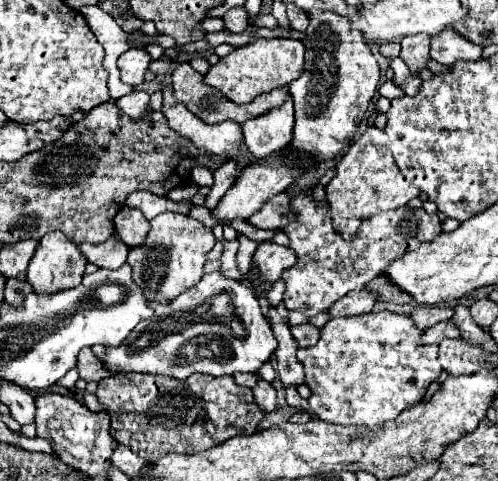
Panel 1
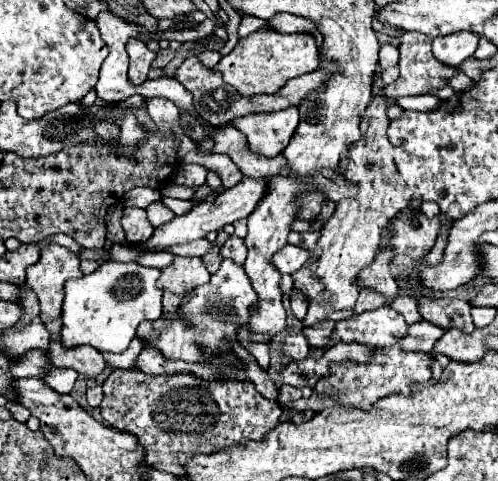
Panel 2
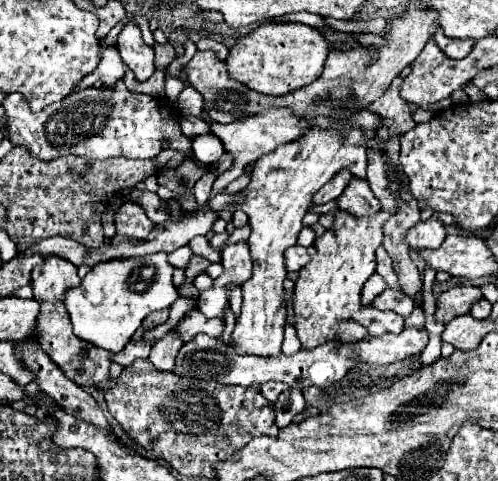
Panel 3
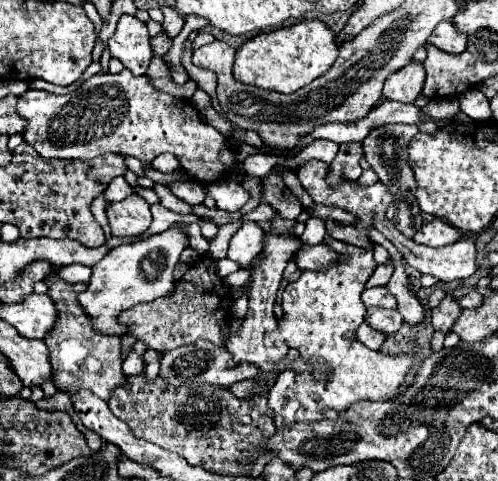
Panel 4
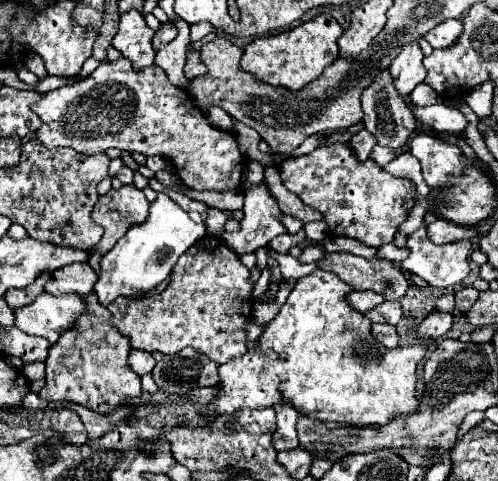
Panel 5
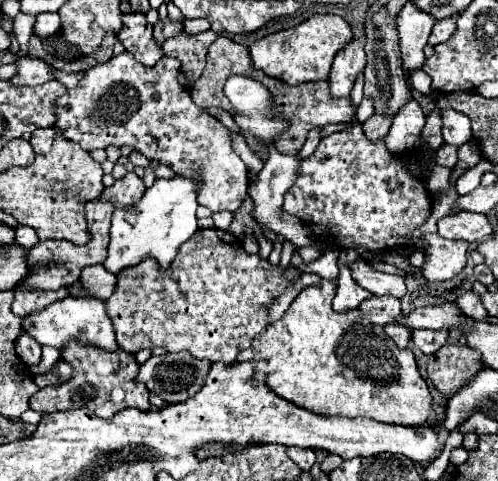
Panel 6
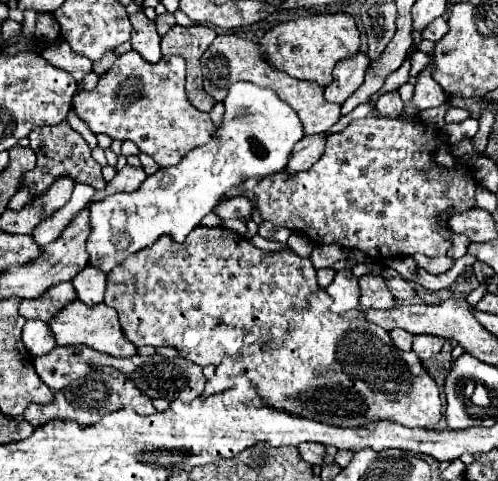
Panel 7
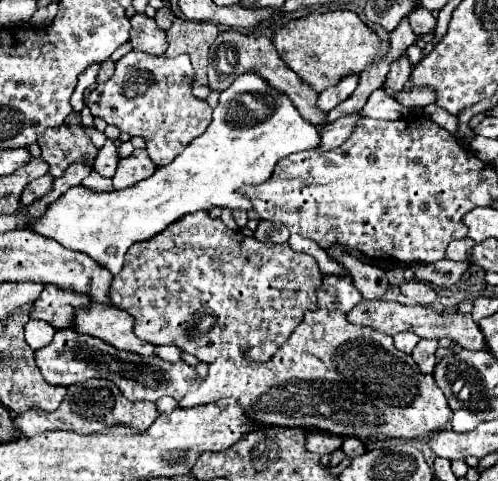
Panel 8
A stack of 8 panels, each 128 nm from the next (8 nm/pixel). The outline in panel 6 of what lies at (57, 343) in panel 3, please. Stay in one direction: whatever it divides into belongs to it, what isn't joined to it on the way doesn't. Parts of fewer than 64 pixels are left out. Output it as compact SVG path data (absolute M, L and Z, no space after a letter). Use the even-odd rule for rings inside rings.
M68 342L60 358L72 366L72 376L58 384L46 386L36 392L30 400L30 408L42 414L52 414L58 410L72 410L72 408L90 408L98 418L112 418L116 412L124 408L138 408L148 410L148 388L136 382L138 376L138 362L134 354L118 348L116 352L106 352L96 346L80 346L78 342Z

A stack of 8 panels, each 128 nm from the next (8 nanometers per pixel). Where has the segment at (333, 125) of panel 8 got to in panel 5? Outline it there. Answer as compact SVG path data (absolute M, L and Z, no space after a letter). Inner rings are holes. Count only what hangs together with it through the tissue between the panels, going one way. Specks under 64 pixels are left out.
M264 182L246 190L244 218L240 220L240 230L222 232L220 238L238 256L256 252L258 248L266 248L274 236L286 234L286 228L278 220L280 214L282 212L278 208L278 202L272 198Z

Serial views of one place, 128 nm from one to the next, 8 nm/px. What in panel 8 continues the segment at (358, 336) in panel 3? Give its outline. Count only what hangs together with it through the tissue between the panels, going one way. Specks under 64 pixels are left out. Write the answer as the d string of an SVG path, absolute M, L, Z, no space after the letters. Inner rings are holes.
M400 332L394 336L394 346L406 354L410 354L414 350L414 346L418 344L418 336L414 332Z

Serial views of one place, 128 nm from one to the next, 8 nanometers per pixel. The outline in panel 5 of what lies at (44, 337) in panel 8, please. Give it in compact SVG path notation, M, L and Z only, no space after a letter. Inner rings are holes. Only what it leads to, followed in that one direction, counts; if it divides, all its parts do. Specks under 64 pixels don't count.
M40 362L40 364L28 364L28 366L24 366L22 374L24 374L28 380L40 380L40 378L44 378L44 362Z

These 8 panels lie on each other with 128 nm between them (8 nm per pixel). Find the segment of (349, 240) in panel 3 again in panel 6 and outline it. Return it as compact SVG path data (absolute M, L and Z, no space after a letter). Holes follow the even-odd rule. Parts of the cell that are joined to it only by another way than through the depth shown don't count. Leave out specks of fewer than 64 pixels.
M320 280L318 284L314 286L308 286L304 288L296 300L288 306L288 310L284 312L284 316L268 325L266 330L257 335L252 342L252 349L248 350L250 354L256 352L256 358L262 363L254 361L256 364L256 370L258 370L258 376L266 376L266 384L278 394L278 396L284 396L286 400L292 400L296 404L300 404L302 408L308 408L310 412L316 412L316 414L324 414L324 416L366 416L366 418L372 418L376 422L384 422L384 424L426 424L428 418L432 416L432 398L430 398L430 392L428 392L428 384L426 380L420 376L418 372L418 366L414 362L414 354L410 350L400 350L396 348L396 344L392 344L392 340L388 340L388 334L384 332L382 326L376 326L368 320L368 316L364 316L360 310L346 310L346 312L334 312L332 310L332 298L336 294L336 280Z

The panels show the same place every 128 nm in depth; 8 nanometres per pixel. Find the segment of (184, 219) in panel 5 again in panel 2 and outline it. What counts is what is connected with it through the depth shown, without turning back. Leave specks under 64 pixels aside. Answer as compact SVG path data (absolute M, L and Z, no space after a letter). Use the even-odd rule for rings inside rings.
M102 262L92 274L82 278L72 278L66 282L66 296L62 302L62 330L60 342L64 348L74 348L90 344L100 352L124 352L130 340L136 336L136 328L144 320L156 320L162 314L162 292L156 288L158 268L144 268L136 262Z

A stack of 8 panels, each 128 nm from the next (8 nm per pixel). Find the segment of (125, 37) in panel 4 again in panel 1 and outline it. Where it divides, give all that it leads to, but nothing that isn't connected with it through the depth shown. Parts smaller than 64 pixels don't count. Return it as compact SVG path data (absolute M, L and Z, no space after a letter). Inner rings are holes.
M130 48L124 52L124 56L118 58L118 68L120 68L120 76L124 84L130 86L138 86L144 82L144 74L148 70L150 64L150 56L146 50L136 50Z

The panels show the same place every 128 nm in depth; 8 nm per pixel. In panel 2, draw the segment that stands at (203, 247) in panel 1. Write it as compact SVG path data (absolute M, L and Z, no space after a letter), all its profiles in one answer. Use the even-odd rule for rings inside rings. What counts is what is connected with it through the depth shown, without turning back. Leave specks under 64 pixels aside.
M150 206L146 212L148 212L148 220L150 220L150 224L154 228L158 228L158 226L162 226L162 224L166 224L166 222L170 222L174 218L174 214L168 208L164 210L160 206ZM176 256L168 266L160 268L160 272L162 274L156 280L156 286L164 292L162 306L166 314L174 312L174 308L180 304L184 294L210 280L210 274L200 256L194 258Z

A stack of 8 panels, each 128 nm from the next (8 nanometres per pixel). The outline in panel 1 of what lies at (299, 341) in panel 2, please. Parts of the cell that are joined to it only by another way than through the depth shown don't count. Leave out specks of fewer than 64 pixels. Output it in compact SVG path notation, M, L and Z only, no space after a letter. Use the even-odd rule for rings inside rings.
M270 308L264 318L270 322L272 326L272 334L278 340L278 348L276 348L276 372L280 382L288 388L288 386L300 386L304 384L304 366L298 362L296 358L296 340L292 340L290 328L286 324L286 320L278 314L276 308Z

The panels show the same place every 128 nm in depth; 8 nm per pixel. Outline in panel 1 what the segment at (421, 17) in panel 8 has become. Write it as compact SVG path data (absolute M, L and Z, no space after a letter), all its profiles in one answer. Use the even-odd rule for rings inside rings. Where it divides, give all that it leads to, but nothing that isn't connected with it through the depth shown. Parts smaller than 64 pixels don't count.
M448 28L448 30L432 36L430 56L444 66L452 66L456 60L472 60L474 62L474 60L482 58L482 46L462 40L462 36L458 32Z

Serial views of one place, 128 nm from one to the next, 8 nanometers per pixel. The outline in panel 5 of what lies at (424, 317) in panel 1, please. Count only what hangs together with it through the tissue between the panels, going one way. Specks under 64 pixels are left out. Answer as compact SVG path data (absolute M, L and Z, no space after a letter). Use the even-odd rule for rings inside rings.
M362 290L362 292L350 292L348 296L346 296L346 300L348 300L348 304L350 306L354 306L358 312L368 312L368 310L372 310L372 308L376 308L378 304L382 304L384 302L384 296L382 294L378 294L378 292L374 292L374 290Z

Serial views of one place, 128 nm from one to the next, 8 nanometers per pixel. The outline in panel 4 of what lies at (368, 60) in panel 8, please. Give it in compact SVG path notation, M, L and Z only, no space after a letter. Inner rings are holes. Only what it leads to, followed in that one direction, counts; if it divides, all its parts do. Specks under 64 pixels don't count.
M304 20L288 28L262 32L246 40L236 50L232 74L236 80L244 84L274 90L280 94L292 94L302 86L310 84L312 80L316 80L318 76L322 76L336 62L336 56L338 46L334 32L320 20Z

